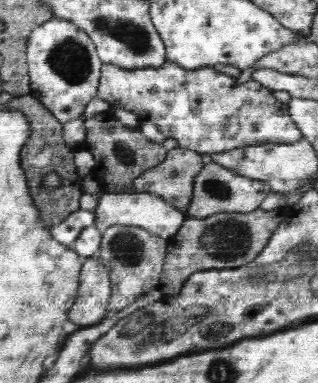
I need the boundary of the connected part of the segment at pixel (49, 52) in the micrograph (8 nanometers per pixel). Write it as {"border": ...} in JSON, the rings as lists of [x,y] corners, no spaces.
{"border":[[[50,18],[32,29],[27,41],[27,66],[32,97],[37,97],[63,125],[81,117],[86,105],[97,96],[102,60],[90,37],[71,21]]]}

